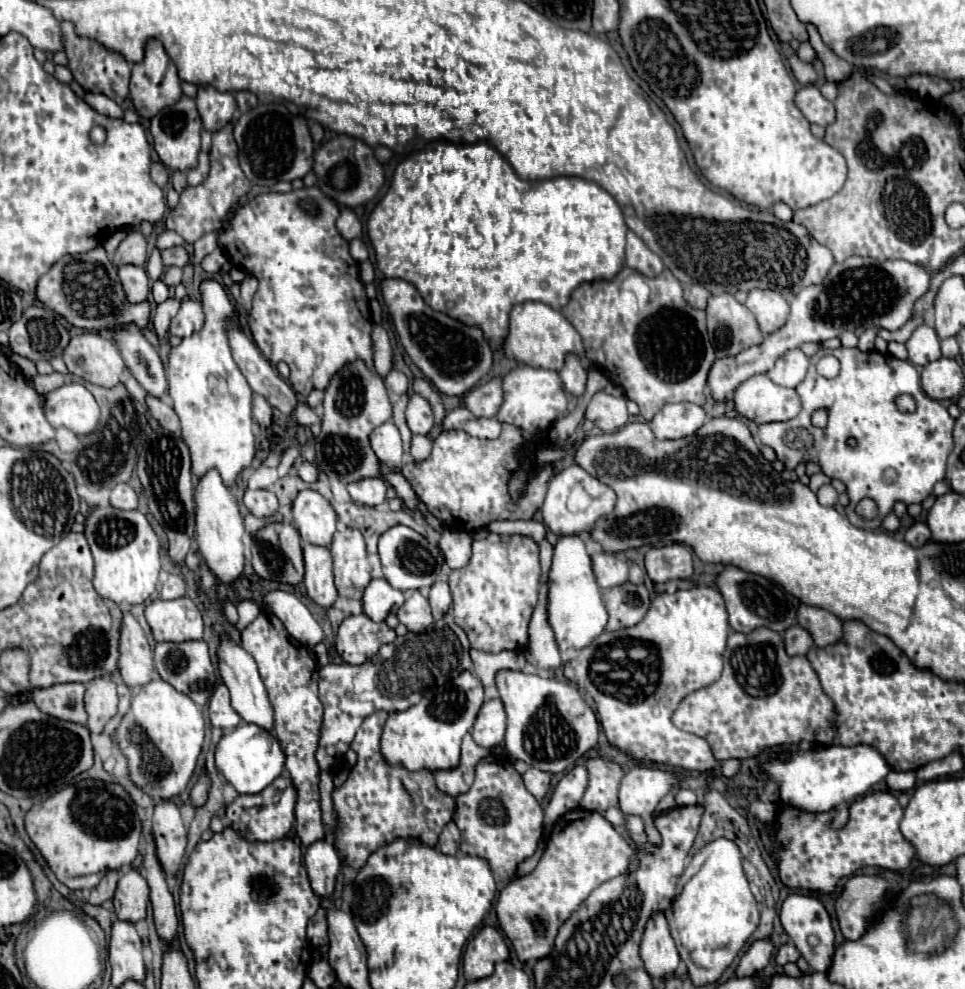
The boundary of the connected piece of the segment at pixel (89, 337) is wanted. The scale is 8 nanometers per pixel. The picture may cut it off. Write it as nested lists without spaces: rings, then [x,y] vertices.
[[[92,332],[74,336],[62,358],[74,376],[104,388],[118,386],[126,370],[118,346],[110,338]]]

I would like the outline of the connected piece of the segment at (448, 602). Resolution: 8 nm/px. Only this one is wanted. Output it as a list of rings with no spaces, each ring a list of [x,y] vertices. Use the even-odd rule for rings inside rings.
[[[438,580],[432,590],[430,590],[430,606],[432,606],[432,616],[434,620],[440,620],[452,606],[452,596],[450,596],[450,588],[446,580]]]

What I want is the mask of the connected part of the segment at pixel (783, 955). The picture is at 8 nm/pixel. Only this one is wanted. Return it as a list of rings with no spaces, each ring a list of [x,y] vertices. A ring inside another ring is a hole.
[[[784,944],[784,946],[780,946],[780,950],[776,952],[776,964],[778,966],[786,966],[788,962],[796,962],[800,958],[800,952],[796,950],[796,946],[794,944]]]

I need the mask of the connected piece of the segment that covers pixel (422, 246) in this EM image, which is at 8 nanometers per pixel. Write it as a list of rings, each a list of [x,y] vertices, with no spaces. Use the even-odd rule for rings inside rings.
[[[446,140],[428,142],[424,150],[408,156],[404,162],[398,164],[390,190],[378,202],[378,206],[374,208],[368,220],[368,236],[376,252],[376,262],[386,278],[400,278],[400,280],[414,284],[418,292],[422,292],[422,298],[426,300],[426,304],[430,304],[432,308],[438,308],[440,312],[446,312],[450,318],[456,318],[466,326],[478,326],[484,332],[484,338],[496,344],[502,344],[506,340],[508,326],[510,326],[508,322],[510,310],[516,304],[538,300],[538,302],[548,304],[554,310],[562,310],[570,302],[572,292],[582,282],[612,280],[624,268],[622,262],[624,262],[624,248],[626,248],[626,232],[628,228],[624,224],[620,206],[598,184],[588,182],[584,178],[576,178],[576,176],[558,176],[550,180],[522,180],[510,166],[510,162],[496,148],[490,148],[490,144],[486,142],[452,144]]]

